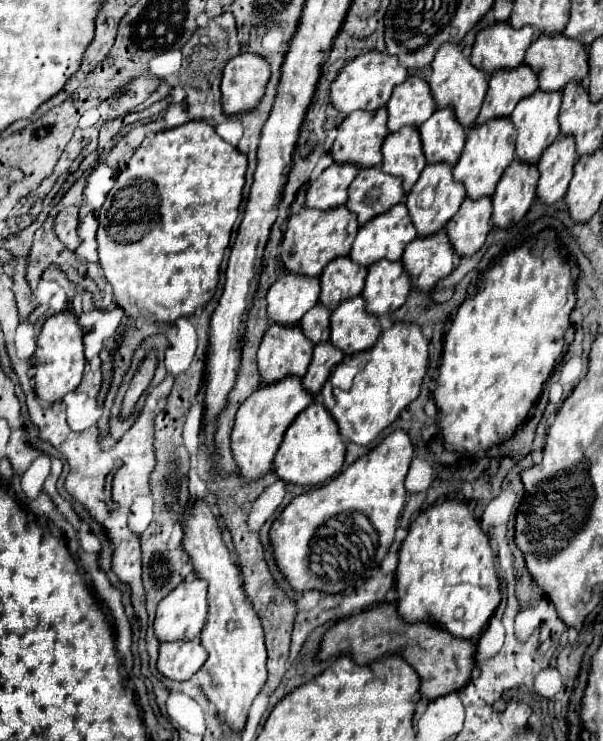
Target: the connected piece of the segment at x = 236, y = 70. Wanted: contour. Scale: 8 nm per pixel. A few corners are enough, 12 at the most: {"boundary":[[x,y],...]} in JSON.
{"boundary":[[239,54],[221,82],[225,116],[251,112],[271,78],[263,56]]}

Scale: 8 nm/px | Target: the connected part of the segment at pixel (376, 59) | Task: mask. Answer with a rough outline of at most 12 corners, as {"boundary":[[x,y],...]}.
{"boundary":[[357,56],[331,84],[345,116],[377,110],[407,80],[397,56]]}

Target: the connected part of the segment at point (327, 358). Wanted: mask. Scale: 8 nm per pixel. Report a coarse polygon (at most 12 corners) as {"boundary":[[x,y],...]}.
{"boundary":[[329,340],[315,344],[303,386],[319,394],[345,354]]}

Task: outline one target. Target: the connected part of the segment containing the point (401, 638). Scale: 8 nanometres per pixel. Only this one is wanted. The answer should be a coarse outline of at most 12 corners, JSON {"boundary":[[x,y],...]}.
{"boundary":[[393,602],[339,620],[319,658],[399,654],[435,700],[471,680],[477,644]]}

